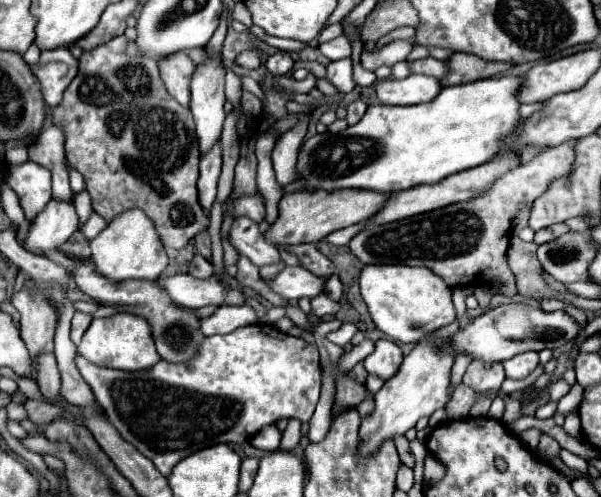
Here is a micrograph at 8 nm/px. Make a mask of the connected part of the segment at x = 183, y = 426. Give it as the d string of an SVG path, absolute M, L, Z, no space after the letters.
M267 324L243 326L227 336L209 336L203 342L199 354L185 364L169 364L161 360L149 370L123 372L95 366L83 356L77 356L77 368L123 440L127 440L143 456L147 456L163 476L169 476L179 460L201 448L213 444L247 442L263 426L275 424L281 418L297 418L299 422L309 422L321 392L321 366L317 346Z

